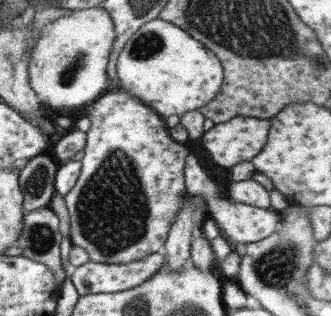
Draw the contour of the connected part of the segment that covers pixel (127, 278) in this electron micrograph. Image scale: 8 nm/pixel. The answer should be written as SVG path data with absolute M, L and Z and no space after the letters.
M163 252L128 264L87 262L72 269L71 279L81 296L130 290L154 276L166 262Z

